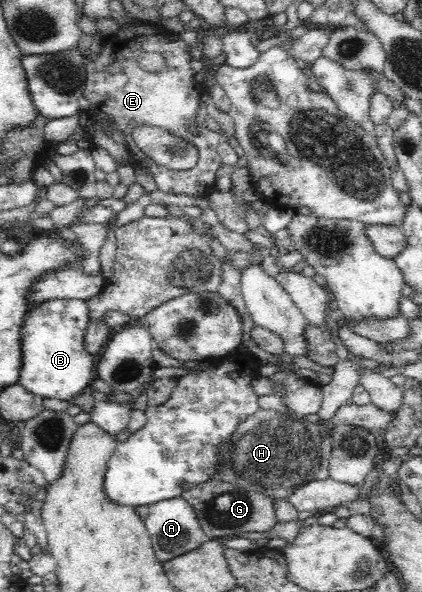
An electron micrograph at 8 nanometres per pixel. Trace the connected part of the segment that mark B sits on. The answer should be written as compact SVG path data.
M57 299L35 304L22 327L23 366L18 384L45 399L71 402L96 377L97 357L85 350L85 329L91 323L89 304L82 300Z

